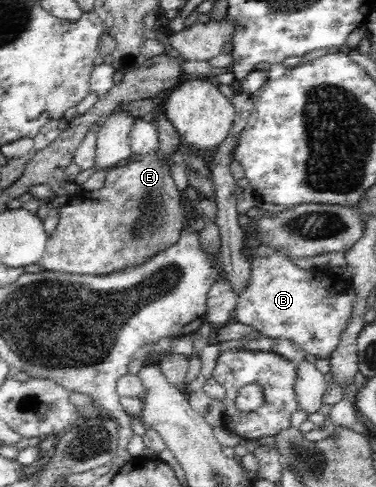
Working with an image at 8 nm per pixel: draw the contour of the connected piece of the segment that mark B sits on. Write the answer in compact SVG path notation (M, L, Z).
M269 246L255 247L250 261L250 276L246 286L235 300L234 320L254 327L262 336L285 338L298 344L309 358L329 359L337 347L340 335L350 320L355 290L351 279L346 279L338 270L324 267L299 268L292 260L285 258L283 252L276 252Z

